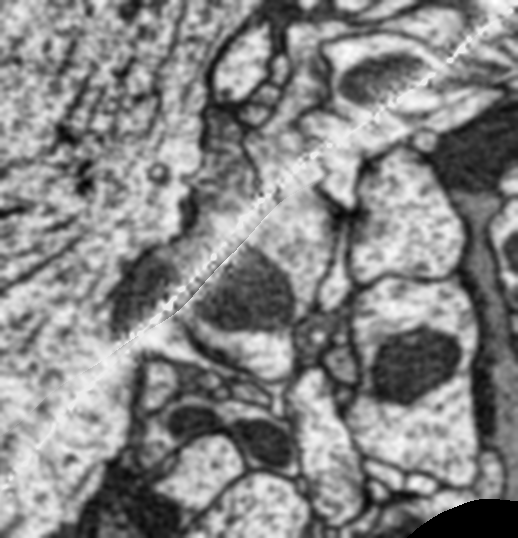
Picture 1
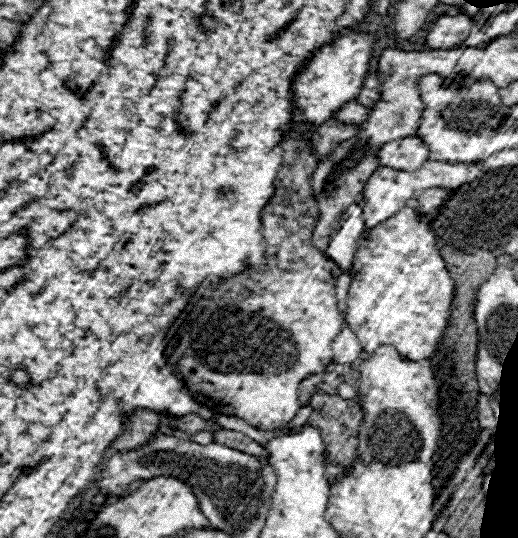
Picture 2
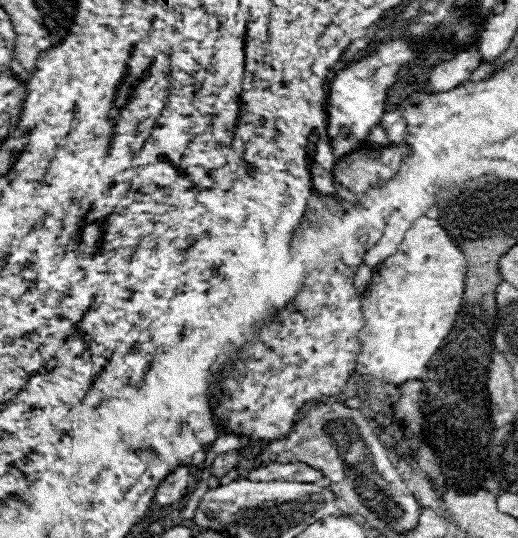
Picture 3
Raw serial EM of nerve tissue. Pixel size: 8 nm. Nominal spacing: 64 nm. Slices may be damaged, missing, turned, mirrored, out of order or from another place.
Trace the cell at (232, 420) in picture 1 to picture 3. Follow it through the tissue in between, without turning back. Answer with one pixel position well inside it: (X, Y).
(267, 517)

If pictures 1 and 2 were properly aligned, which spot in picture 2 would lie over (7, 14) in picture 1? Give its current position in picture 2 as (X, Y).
(69, 36)

